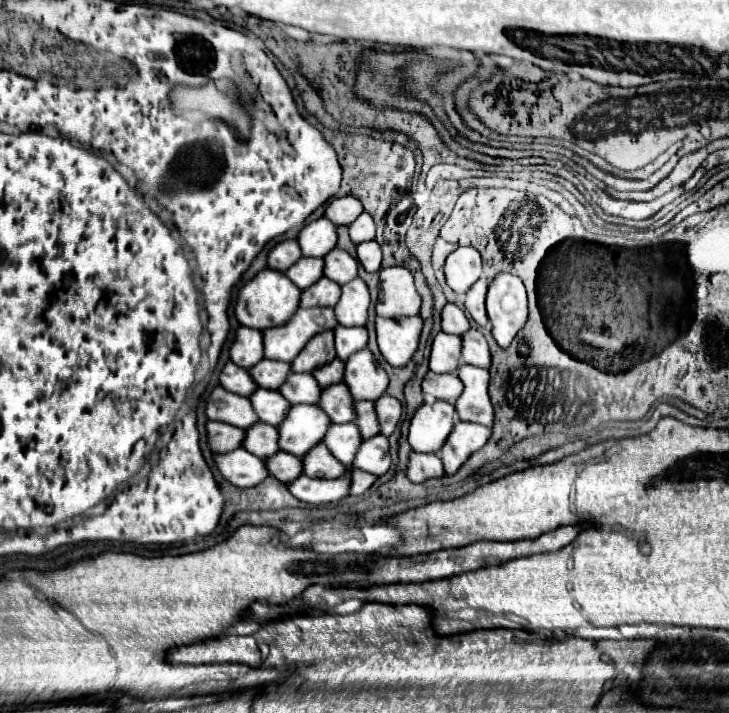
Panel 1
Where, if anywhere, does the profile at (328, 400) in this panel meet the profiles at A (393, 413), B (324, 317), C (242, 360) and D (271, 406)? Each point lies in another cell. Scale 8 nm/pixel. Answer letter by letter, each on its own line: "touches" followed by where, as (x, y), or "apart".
A: apart
B: apart
C: apart
D: apart

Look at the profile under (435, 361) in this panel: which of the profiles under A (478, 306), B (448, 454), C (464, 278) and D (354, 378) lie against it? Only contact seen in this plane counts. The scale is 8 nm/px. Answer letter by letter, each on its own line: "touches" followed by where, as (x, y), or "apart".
A: apart
B: apart
C: apart
D: apart

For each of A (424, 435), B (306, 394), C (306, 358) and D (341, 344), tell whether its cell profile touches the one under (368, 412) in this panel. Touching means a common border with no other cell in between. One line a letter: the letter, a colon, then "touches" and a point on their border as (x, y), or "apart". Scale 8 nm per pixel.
A: apart
B: apart
C: apart
D: apart

